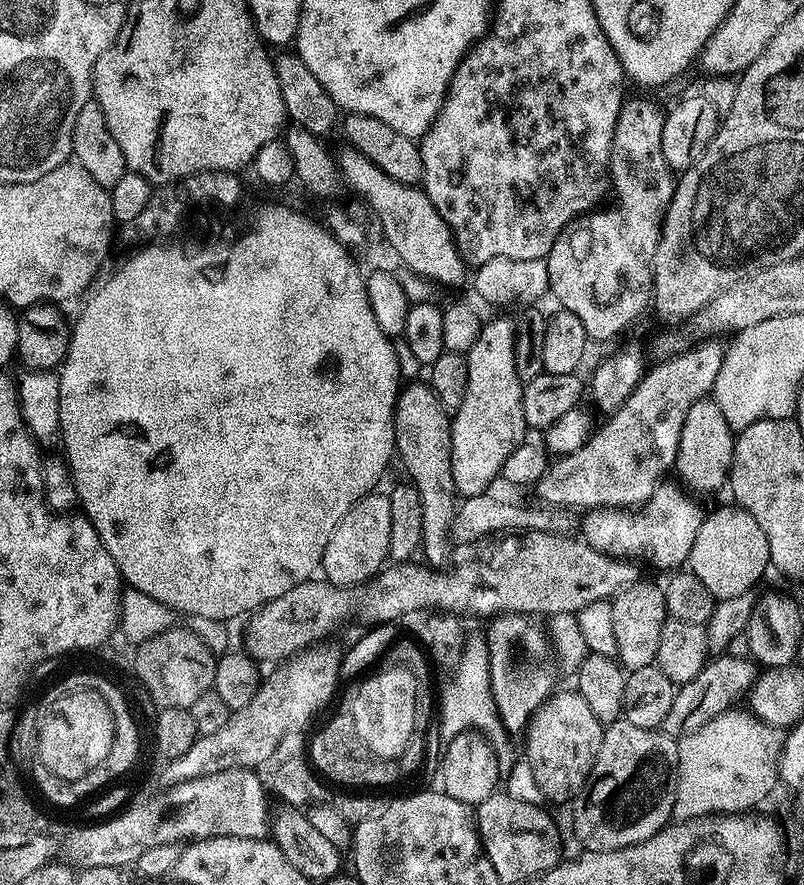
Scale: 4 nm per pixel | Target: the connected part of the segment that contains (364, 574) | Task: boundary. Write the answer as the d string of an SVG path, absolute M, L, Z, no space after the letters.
M373 490L357 500L356 505L349 508L346 518L342 518L330 534L330 542L324 547L323 579L341 584L343 588L355 588L385 567L390 556L390 502L387 495L379 491Z

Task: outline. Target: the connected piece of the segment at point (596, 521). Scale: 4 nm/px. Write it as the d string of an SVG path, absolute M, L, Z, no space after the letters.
M660 482L650 495L643 501L644 513L641 516L631 516L628 510L592 510L584 520L583 539L592 548L611 558L623 558L628 562L645 560L656 568L675 569L687 561L690 550L694 546L694 538L698 538L698 526L702 526L706 512L700 509L688 496L683 496L672 484Z

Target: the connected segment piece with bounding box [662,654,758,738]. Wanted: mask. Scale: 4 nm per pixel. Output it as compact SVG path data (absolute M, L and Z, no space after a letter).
M720 654L709 659L698 675L677 687L674 706L670 706L670 714L666 714L662 725L663 732L670 737L679 738L706 726L706 722L710 722L718 714L735 709L739 705L736 703L751 693L757 675L758 665L748 656Z

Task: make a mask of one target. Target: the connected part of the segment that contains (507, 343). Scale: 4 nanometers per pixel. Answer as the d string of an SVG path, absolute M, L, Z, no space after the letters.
M510 320L487 321L480 329L478 341L466 353L466 397L451 419L452 477L457 493L464 498L481 494L493 478L503 473L506 458L510 458L510 454L525 441L524 434L528 432L525 412L522 410L523 385L517 378L513 362L514 332L515 327Z

